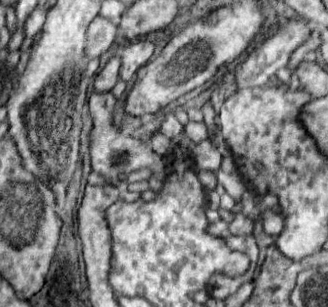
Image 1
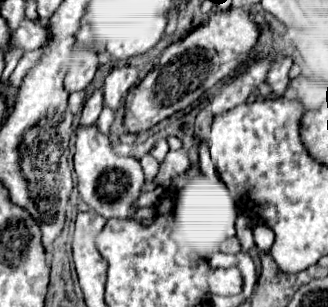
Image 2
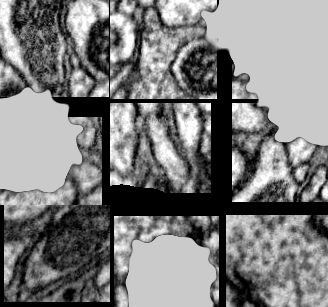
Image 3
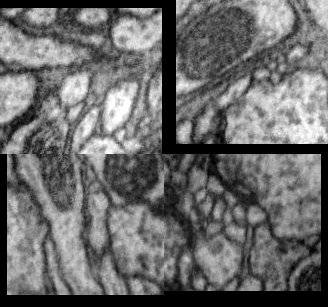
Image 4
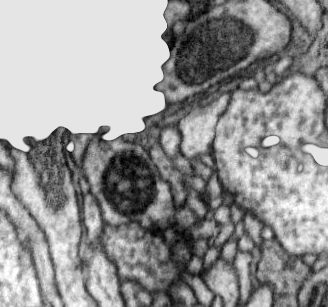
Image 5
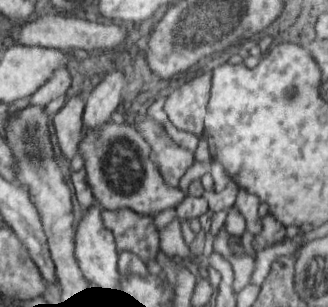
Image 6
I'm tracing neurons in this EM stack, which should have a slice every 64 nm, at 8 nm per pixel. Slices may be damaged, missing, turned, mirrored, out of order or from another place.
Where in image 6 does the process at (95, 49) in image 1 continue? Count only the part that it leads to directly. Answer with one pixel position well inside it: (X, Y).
(59, 84)

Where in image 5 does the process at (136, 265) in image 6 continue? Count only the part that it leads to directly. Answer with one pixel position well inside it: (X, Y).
(134, 296)

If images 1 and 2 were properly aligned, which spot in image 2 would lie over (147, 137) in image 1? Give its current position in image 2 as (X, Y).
(136, 158)

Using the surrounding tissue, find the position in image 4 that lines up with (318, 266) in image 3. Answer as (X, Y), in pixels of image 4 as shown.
(312, 161)

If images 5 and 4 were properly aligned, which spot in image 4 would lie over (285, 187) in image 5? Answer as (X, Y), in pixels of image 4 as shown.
(277, 170)

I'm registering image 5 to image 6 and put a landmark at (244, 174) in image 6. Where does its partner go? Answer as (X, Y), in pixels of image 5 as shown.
(252, 199)

